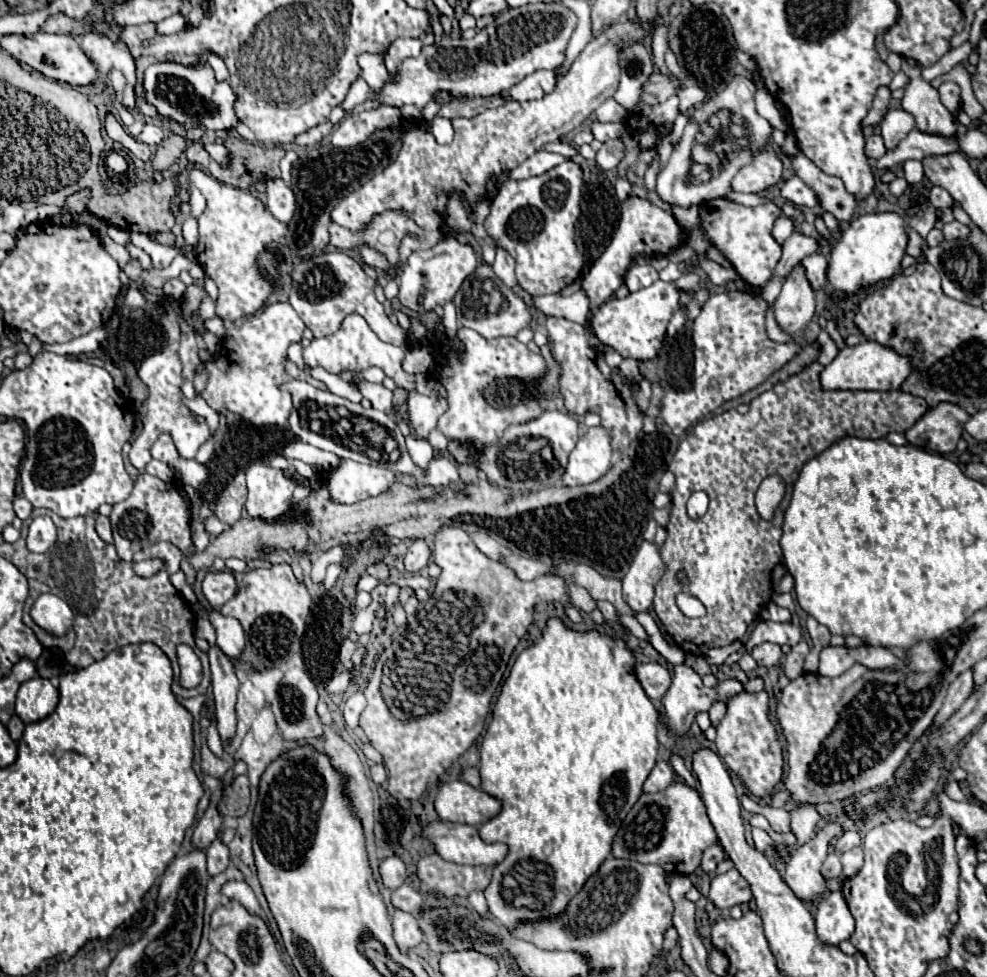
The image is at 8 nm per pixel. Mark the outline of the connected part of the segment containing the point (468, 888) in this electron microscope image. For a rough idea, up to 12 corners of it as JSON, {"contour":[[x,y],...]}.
{"contour":[[418,862],[422,892],[468,896],[484,890],[492,868],[446,862]]}

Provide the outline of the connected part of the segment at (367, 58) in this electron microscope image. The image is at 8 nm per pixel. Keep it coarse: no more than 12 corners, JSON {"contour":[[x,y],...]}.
{"contour":[[358,56],[362,78],[378,92],[388,76],[384,56]]}

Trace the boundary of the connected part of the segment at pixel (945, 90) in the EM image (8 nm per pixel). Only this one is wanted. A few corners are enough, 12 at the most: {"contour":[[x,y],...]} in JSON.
{"contour":[[952,82],[938,88],[940,102],[958,116],[960,88]]}

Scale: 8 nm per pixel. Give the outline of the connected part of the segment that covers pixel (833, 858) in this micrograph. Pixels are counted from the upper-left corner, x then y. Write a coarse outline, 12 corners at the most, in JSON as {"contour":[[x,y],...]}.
{"contour":[[828,854],[822,864],[826,880],[838,878],[842,872],[840,856]]}

